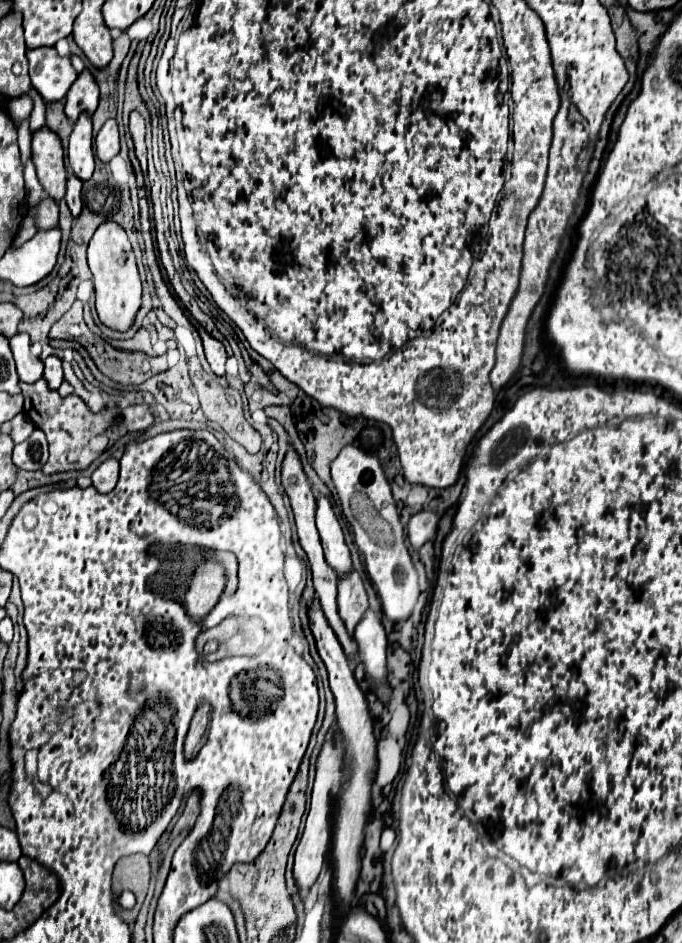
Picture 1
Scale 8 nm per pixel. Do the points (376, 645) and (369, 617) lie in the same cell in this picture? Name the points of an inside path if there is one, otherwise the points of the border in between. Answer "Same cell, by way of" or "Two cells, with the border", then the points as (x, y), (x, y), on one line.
Same cell, by way of (378, 631)

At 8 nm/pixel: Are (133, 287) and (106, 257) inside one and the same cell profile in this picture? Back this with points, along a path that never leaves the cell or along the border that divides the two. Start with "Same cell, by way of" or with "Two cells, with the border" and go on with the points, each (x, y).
Same cell, by way of (121, 271)

